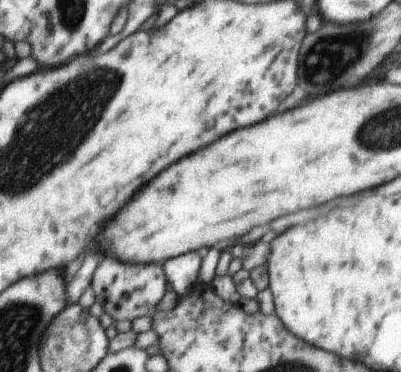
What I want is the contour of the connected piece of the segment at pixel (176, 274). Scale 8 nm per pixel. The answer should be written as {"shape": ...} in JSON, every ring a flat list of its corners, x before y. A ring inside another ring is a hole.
{"shape":[[191,251,164,264,168,280,180,297,189,295,199,285,205,259,200,251]]}

